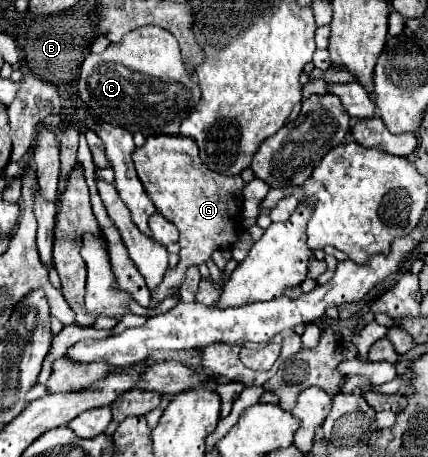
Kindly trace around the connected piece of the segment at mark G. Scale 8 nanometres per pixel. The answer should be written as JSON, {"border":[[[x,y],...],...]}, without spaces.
{"border":[[[148,137],[146,143],[134,151],[132,159],[152,203],[180,231],[180,263],[166,272],[154,293],[154,299],[164,301],[180,291],[190,265],[200,265],[210,259],[212,251],[228,248],[228,229],[232,229],[232,215],[240,215],[244,203],[242,189],[246,183],[240,175],[226,177],[210,171],[202,163],[196,143],[190,137]]]}

